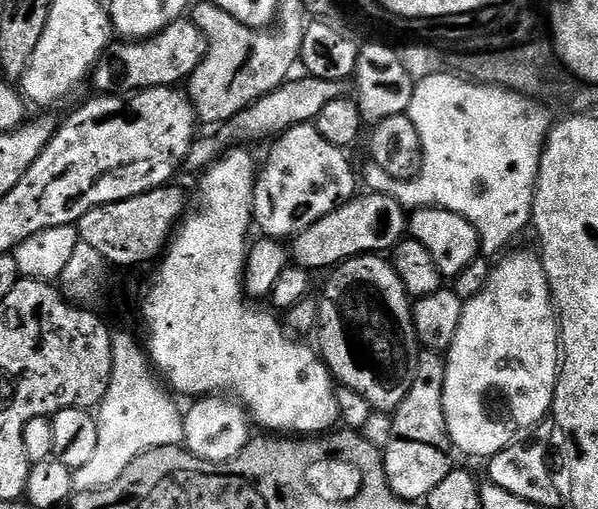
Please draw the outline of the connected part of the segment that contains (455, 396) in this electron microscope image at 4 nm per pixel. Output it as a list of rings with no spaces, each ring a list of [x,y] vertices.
[[[514,252],[503,255],[493,265],[490,282],[476,298],[465,301],[460,314],[460,330],[456,330],[456,338],[452,338],[452,346],[445,353],[446,377],[444,378],[444,418],[448,426],[448,434],[452,438],[455,449],[466,456],[483,456],[489,458],[500,454],[525,434],[529,428],[534,428],[542,419],[551,415],[554,407],[554,395],[558,385],[560,371],[560,321],[554,307],[554,296],[550,292],[550,283],[541,259],[530,252]]]

